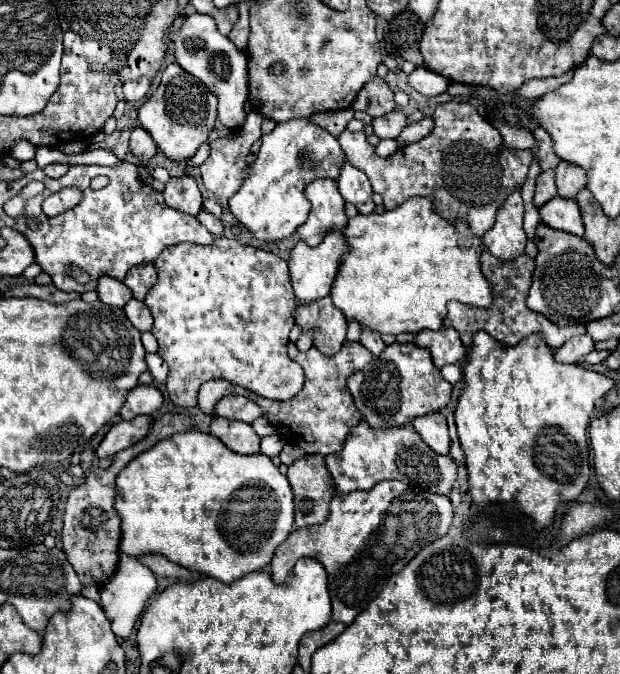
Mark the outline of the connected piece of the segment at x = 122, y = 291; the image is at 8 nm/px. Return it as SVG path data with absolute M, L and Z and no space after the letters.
M104 276L98 280L96 292L100 302L108 306L118 306L118 308L124 308L126 302L132 298L132 292L128 292L128 286L124 286L122 280L116 280L110 276Z

